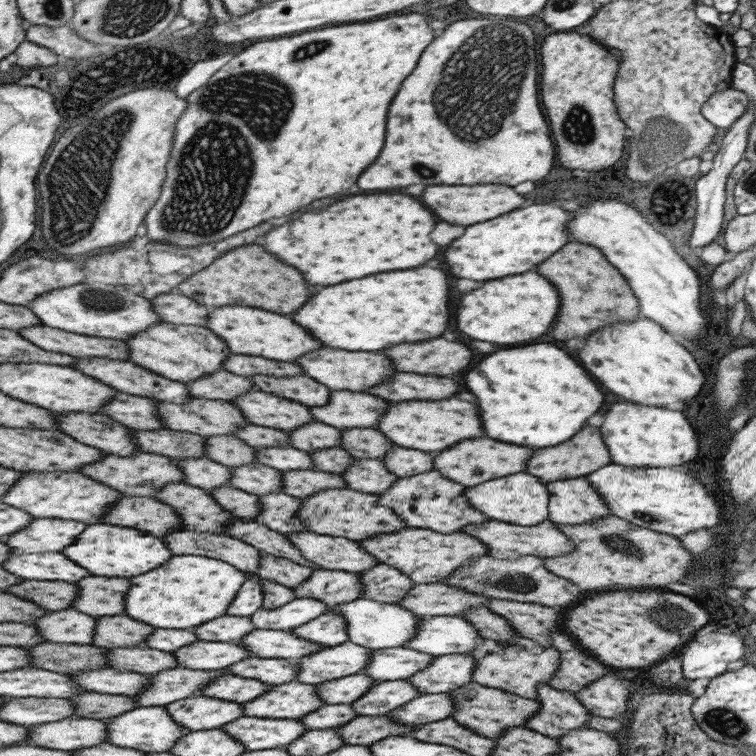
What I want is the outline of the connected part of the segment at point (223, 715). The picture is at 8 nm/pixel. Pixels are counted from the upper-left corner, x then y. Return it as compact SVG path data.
M197 695L193 697L182 698L175 702L170 702L164 706L166 711L170 714L170 719L173 719L176 723L184 726L185 730L197 731L197 730L209 730L219 729L221 725L227 724L241 718L243 716L243 705L236 702L227 702L223 699L211 698L208 696Z

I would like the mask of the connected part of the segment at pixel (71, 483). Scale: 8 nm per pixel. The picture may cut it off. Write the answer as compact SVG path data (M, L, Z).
M20 472L20 478L11 486L11 490L3 496L3 502L25 510L33 518L61 518L83 524L97 524L100 516L110 508L120 496L110 486L97 482L84 474L77 472Z

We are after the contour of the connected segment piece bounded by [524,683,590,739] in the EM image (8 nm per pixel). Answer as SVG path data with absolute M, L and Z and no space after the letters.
M538 684L536 690L540 709L526 720L525 727L543 736L555 739L570 730L586 727L590 712L573 694L555 690L549 684Z

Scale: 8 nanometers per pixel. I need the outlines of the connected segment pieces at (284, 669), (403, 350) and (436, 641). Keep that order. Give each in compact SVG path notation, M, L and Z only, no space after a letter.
M249 656L225 670L233 676L254 678L268 685L279 685L296 680L298 664L294 660L282 658L262 659Z
M443 338L425 340L417 344L391 346L391 350L383 350L393 360L395 370L399 372L415 372L415 374L433 374L433 376L449 376L463 372L471 360L471 350L461 342L449 342Z
M459 616L421 617L415 636L403 647L437 657L471 652L481 639L475 627Z

